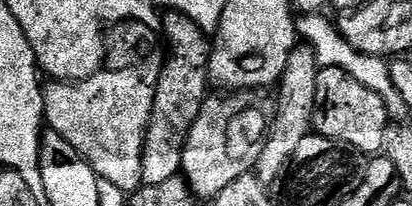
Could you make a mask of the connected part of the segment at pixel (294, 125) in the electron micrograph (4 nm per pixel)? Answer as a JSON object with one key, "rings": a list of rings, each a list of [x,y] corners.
{"rings":[[[298,45],[293,48],[291,57],[287,57],[287,69],[283,69],[279,86],[276,88],[277,112],[272,112],[269,134],[265,137],[265,144],[255,168],[257,180],[265,187],[272,188],[284,176],[295,148],[303,142],[303,137],[313,131],[315,81],[320,72],[321,67],[318,66],[313,47]]]}

